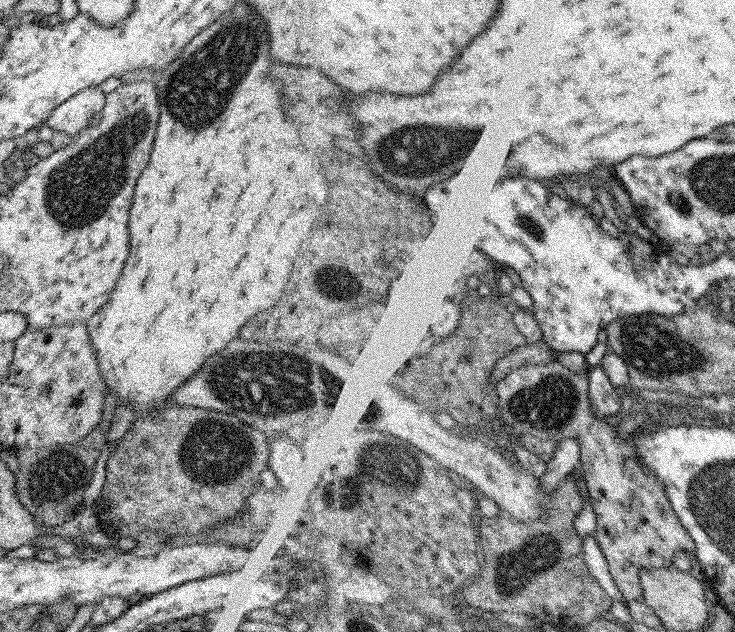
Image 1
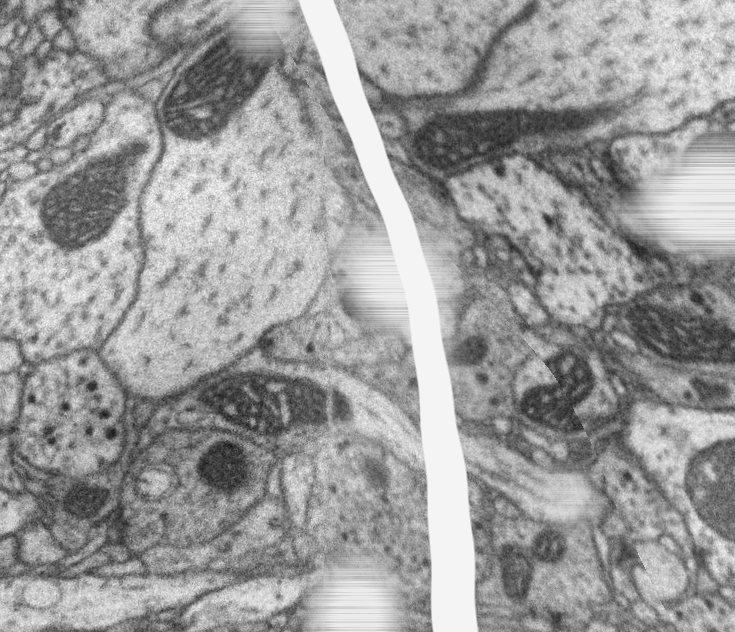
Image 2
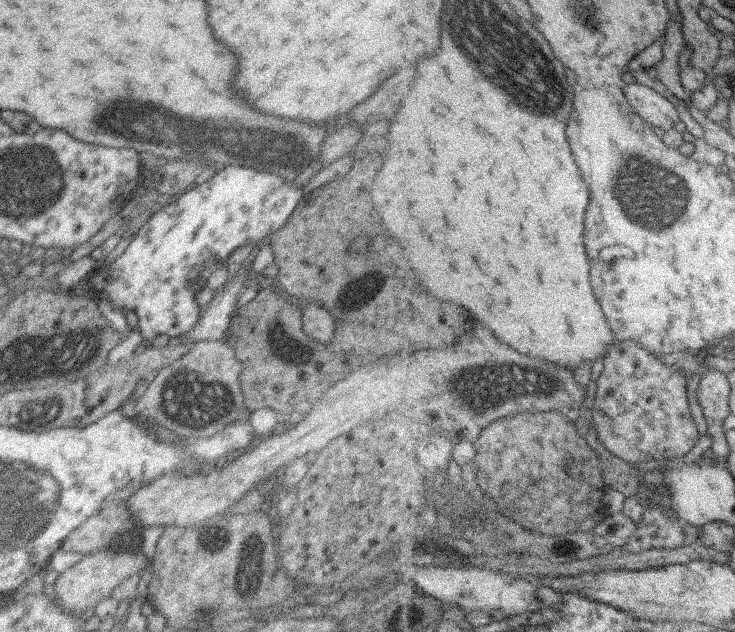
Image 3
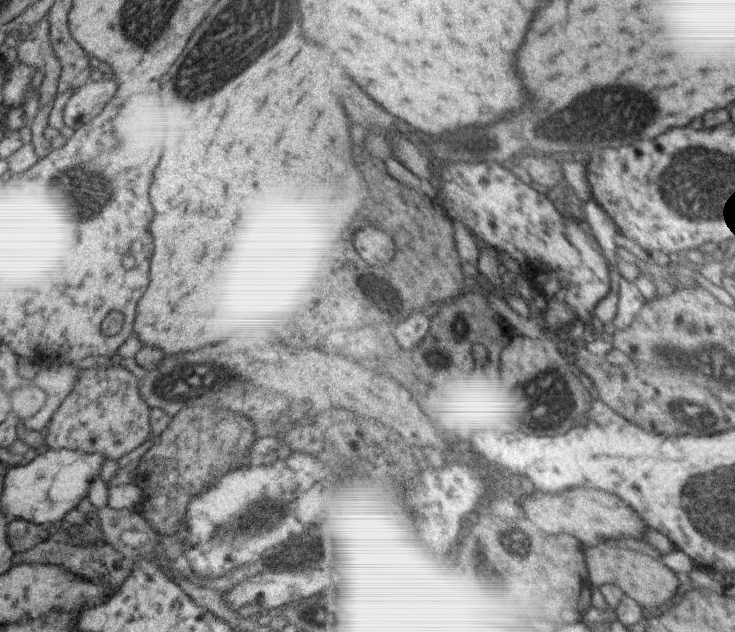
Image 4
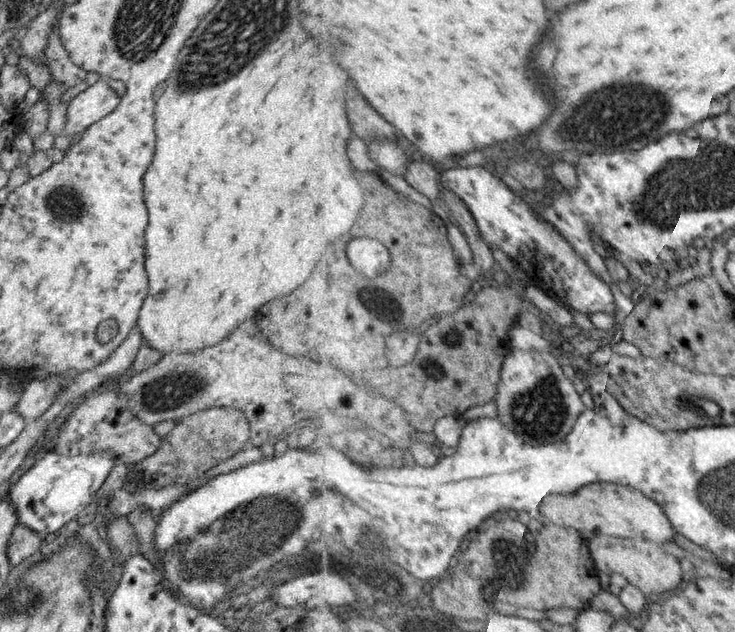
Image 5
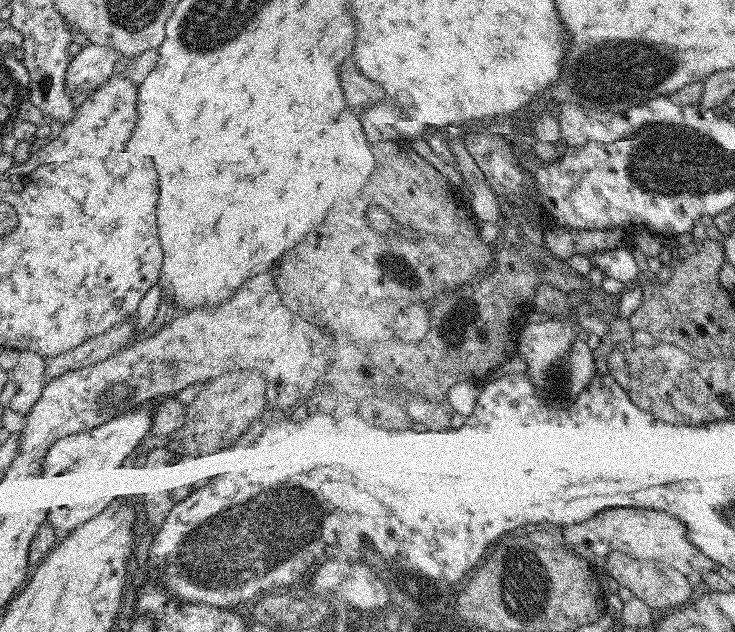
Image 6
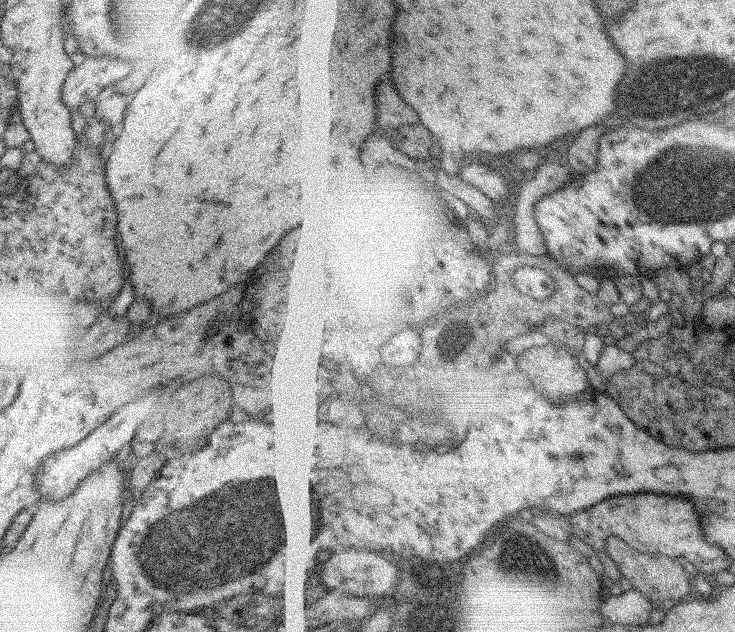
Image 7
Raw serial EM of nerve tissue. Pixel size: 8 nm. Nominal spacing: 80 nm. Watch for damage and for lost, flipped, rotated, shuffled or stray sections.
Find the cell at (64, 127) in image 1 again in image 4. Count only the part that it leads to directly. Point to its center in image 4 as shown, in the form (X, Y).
(87, 101)

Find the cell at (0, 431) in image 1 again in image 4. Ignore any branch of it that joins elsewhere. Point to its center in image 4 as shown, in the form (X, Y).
(105, 415)

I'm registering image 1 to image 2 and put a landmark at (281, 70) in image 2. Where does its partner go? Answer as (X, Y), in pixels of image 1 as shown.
(277, 49)

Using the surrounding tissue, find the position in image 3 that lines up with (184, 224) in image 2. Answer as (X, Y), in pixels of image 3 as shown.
(548, 211)

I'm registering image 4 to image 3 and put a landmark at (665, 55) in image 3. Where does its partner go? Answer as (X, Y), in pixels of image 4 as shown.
(69, 55)

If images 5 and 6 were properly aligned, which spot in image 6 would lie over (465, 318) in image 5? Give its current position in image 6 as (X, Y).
(482, 288)

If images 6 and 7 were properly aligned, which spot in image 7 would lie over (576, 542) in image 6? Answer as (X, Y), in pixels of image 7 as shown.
(577, 529)

